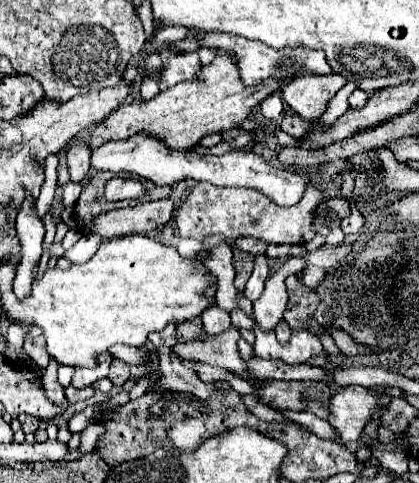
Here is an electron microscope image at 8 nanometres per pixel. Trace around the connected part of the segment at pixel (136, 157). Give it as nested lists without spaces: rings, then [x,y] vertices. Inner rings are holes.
[[[136,133],[126,141],[110,141],[98,149],[92,151],[90,159],[92,171],[130,171],[144,179],[150,179],[156,185],[176,185],[182,179],[196,179],[196,181],[208,181],[214,185],[236,185],[236,187],[254,187],[268,195],[272,201],[276,201],[282,207],[290,207],[300,201],[304,191],[304,179],[292,171],[278,169],[268,165],[260,153],[256,151],[230,151],[220,157],[214,155],[196,155],[196,153],[184,153],[174,151],[160,143],[158,139],[152,139],[148,135]]]

